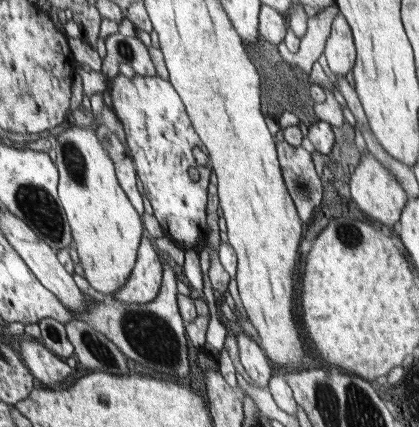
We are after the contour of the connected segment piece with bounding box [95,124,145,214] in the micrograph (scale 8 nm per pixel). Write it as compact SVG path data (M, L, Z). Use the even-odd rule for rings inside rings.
M103 124L97 126L95 130L95 136L99 138L99 144L107 150L107 154L111 156L113 164L115 164L115 174L117 174L117 180L123 188L123 192L129 196L129 202L135 204L135 210L139 214L143 214L143 204L141 204L141 196L137 192L137 184L135 184L135 172L133 172L133 166L131 160L125 156L123 158L123 148L119 144L119 140L115 138L115 134L111 134Z

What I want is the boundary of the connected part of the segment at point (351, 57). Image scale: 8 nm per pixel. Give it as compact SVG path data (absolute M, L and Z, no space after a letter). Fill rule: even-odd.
M337 14L331 22L331 34L327 38L327 44L323 48L325 62L331 70L331 74L347 74L355 66L355 40L351 36L351 26L347 24L343 14Z

